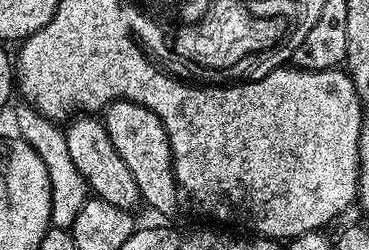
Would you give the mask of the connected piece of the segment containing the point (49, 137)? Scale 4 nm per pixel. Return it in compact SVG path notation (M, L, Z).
M20 103L16 109L16 125L19 136L46 163L48 174L50 175L50 215L52 216L52 225L58 229L71 230L76 225L76 216L78 211L82 211L84 202L89 200L90 190L88 184L78 173L78 167L74 165L74 159L70 159L70 147L66 147L64 138L64 129L55 121L44 117L36 109L27 103Z

